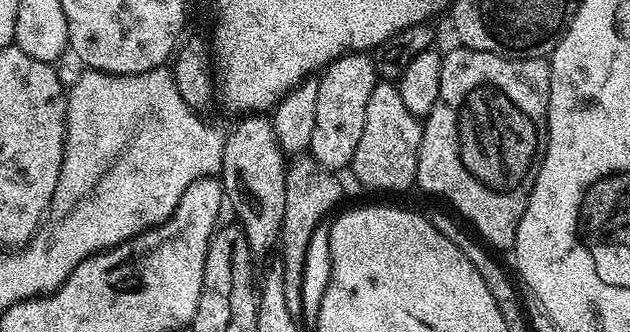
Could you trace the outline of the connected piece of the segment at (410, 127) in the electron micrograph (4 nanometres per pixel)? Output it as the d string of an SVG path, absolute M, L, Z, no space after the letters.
M392 80L377 81L374 92L370 92L370 101L366 104L366 124L362 127L358 148L354 148L350 173L368 190L413 189L423 131L421 119L414 117L410 108L406 108L406 104L402 104L399 85Z

